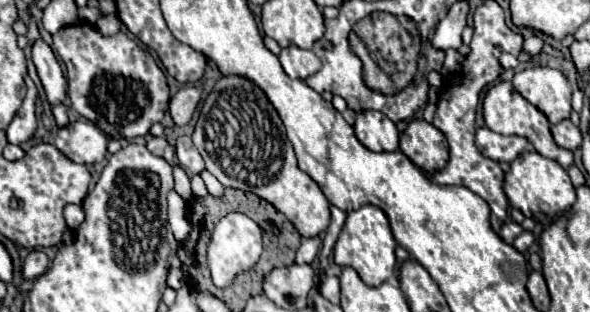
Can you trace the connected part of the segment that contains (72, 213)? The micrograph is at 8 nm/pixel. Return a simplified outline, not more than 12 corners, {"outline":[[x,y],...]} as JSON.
{"outline":[[65,206],[67,226],[77,230],[85,220],[81,206]]}

